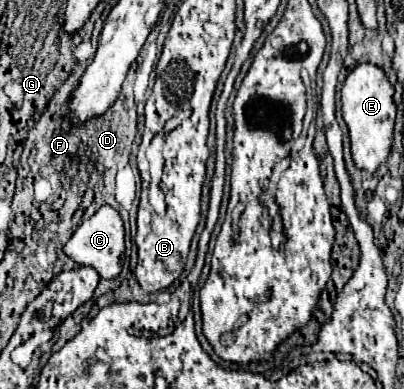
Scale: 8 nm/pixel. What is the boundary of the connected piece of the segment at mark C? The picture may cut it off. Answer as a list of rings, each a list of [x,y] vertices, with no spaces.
[[[102,205],[88,221],[74,231],[70,241],[64,245],[64,253],[80,265],[94,267],[102,279],[114,279],[120,273],[120,255],[124,253],[124,223],[116,209]]]

